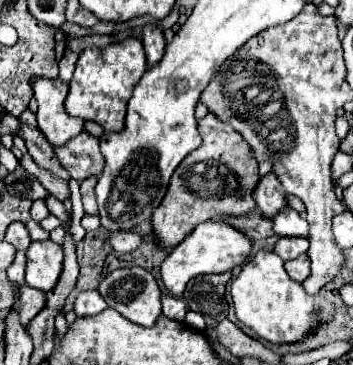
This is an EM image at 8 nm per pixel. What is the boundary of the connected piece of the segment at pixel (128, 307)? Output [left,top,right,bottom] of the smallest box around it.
[98,267,162,327]

